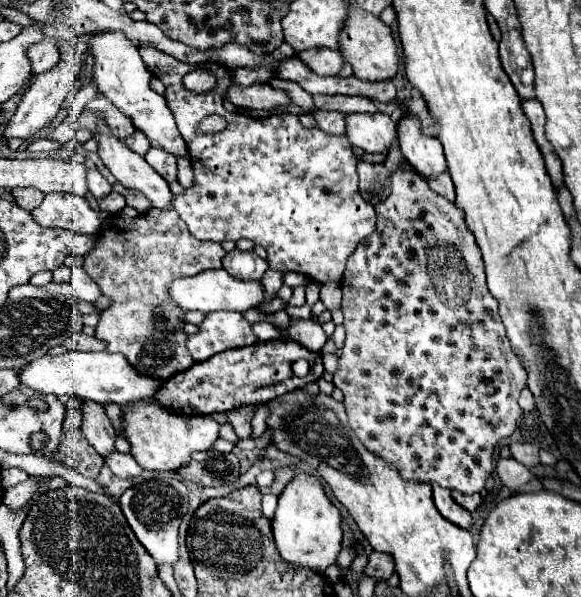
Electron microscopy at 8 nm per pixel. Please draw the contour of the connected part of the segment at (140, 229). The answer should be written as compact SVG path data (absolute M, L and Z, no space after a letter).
M149 209L147 213L129 219L121 215L109 215L95 235L95 247L83 257L85 273L99 285L101 295L111 299L111 305L101 313L99 323L95 327L95 337L107 341L107 351L123 353L127 361L147 377L165 379L173 377L185 369L189 369L195 361L187 351L187 335L183 331L183 315L185 311L175 305L169 297L169 285L179 277L191 277L205 269L221 267L225 251L221 243L199 241L191 237L187 225L183 225L181 217L177 217L175 209L171 213L159 213L159 209Z

